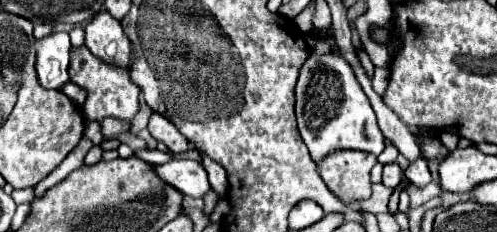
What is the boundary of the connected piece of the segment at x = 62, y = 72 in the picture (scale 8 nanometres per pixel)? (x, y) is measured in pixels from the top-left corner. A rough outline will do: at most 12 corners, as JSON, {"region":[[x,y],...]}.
{"region":[[69,34],[37,42],[37,80],[59,90],[69,82]]}

